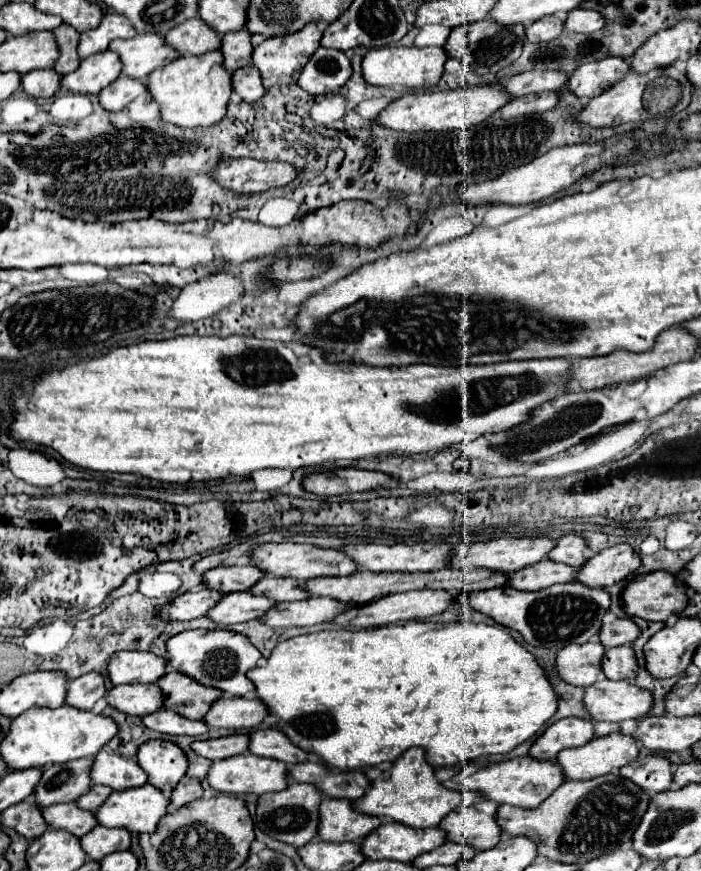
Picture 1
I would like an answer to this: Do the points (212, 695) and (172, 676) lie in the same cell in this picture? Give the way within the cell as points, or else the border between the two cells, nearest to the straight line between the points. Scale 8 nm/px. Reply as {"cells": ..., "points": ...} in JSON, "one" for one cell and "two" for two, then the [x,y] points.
{"cells":"one","points":[[188,689]]}

